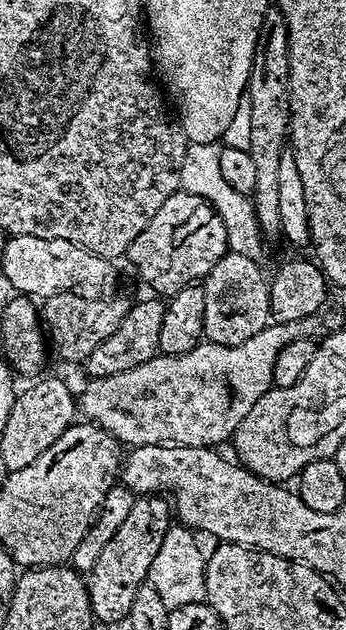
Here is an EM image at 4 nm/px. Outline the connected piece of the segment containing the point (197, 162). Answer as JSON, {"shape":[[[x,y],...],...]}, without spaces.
{"shape":[[[189,143],[180,158],[180,190],[191,193],[195,197],[203,197],[215,209],[215,213],[219,213],[219,217],[223,217],[223,225],[227,225],[229,251],[258,261],[264,260],[267,243],[259,229],[259,221],[255,217],[253,200],[243,193],[235,193],[235,189],[231,189],[231,185],[227,185],[223,172],[219,170],[220,152],[221,147],[217,143]]]}

